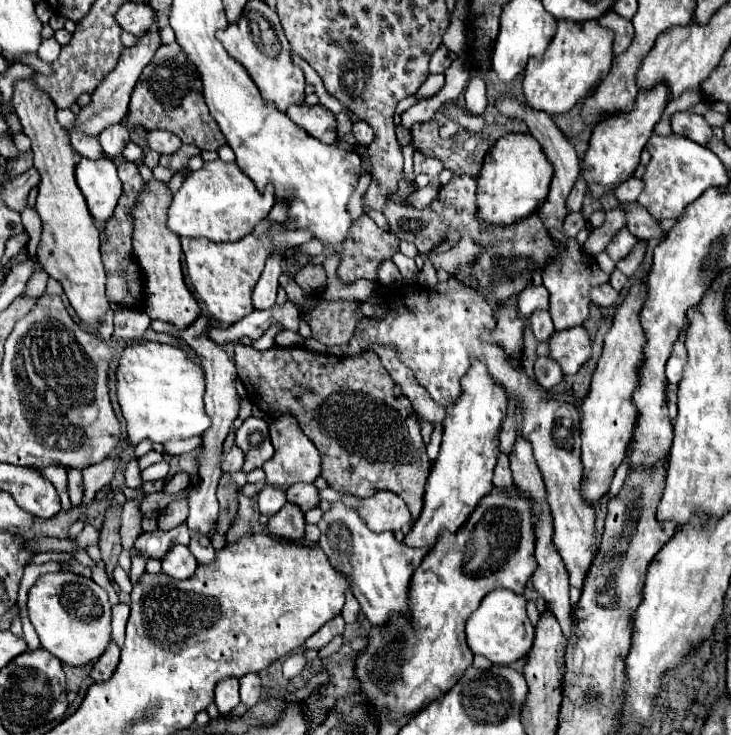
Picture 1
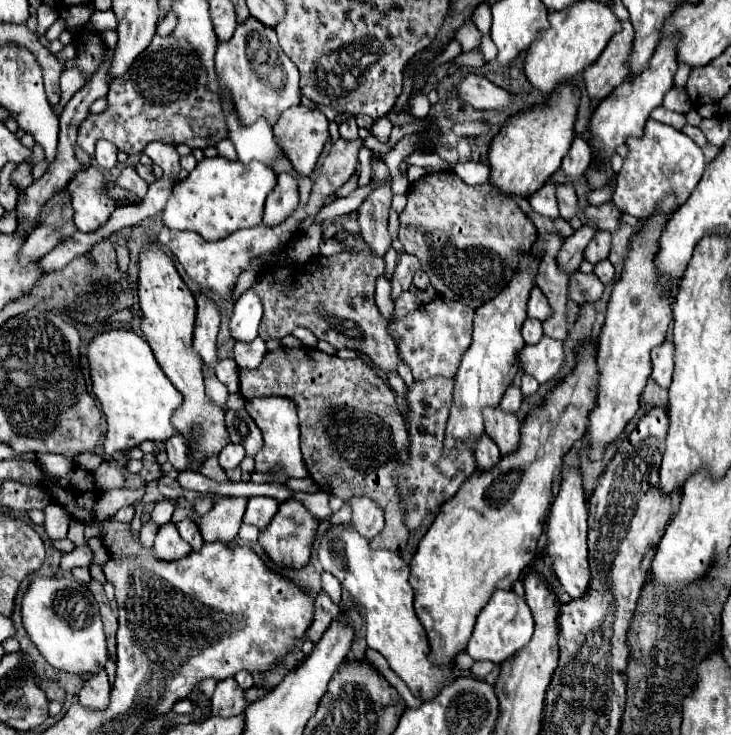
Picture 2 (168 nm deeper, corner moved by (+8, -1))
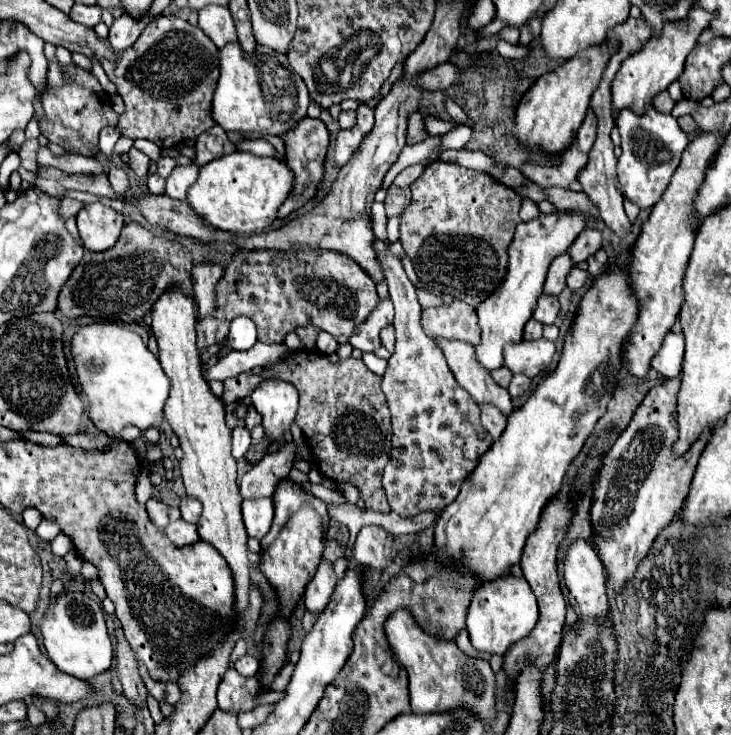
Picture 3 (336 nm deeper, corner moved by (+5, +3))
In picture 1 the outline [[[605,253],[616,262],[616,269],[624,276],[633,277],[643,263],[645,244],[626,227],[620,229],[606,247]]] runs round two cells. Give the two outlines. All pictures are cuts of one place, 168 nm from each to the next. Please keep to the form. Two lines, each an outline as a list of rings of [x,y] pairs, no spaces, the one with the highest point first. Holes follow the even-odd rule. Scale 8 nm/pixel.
[[[624,227],[620,229],[614,239],[610,241],[610,244],[605,249],[605,253],[610,255],[610,258],[613,259],[614,262],[618,262],[625,259],[626,256],[634,250],[634,247],[641,242],[642,240],[640,240],[639,237],[631,234],[631,231]]]
[[[642,241],[634,247],[634,250],[632,250],[632,252],[630,252],[625,259],[616,262],[615,268],[621,271],[624,276],[628,278],[633,277],[639,267],[641,267],[640,265],[643,264],[642,262],[645,257],[644,253],[645,244],[644,241]]]

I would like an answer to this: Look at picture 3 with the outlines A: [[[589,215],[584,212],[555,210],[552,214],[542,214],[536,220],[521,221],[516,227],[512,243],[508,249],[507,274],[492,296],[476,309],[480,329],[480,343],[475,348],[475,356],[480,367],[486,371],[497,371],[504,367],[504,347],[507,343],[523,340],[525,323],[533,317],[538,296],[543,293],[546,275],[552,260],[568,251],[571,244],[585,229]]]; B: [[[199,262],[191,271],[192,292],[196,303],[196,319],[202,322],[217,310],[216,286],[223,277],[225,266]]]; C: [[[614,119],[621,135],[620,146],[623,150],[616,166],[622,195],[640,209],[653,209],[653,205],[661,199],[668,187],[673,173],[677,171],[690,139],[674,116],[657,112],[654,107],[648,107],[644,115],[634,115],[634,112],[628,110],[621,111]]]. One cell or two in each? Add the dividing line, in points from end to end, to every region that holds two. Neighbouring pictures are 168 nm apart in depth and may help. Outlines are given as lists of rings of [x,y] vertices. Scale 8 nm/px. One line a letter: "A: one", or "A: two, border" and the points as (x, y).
A: one
B: one
C: one

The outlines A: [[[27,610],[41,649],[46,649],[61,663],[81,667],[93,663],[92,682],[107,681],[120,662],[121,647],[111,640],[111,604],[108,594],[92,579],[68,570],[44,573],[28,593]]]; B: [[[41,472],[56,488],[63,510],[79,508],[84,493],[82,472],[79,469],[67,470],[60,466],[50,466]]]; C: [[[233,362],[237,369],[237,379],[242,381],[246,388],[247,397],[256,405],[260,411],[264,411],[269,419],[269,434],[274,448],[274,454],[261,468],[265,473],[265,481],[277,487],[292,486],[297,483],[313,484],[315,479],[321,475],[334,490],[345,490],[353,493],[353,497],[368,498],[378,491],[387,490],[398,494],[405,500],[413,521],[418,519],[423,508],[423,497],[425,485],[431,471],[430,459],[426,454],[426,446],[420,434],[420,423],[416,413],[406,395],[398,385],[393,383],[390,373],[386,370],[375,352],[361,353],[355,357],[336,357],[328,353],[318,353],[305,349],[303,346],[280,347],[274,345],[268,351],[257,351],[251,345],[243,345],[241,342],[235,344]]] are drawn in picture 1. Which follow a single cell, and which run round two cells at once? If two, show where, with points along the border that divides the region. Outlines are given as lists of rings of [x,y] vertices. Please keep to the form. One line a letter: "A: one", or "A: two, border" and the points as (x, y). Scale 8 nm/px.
A: two, border (111, 640), (98, 658), (92, 662)
B: two, border (67, 470), (66, 490), (70, 503), (73, 506)
C: two, border (269, 419), (289, 414), (296, 421), (299, 428), (320, 454), (321, 474)

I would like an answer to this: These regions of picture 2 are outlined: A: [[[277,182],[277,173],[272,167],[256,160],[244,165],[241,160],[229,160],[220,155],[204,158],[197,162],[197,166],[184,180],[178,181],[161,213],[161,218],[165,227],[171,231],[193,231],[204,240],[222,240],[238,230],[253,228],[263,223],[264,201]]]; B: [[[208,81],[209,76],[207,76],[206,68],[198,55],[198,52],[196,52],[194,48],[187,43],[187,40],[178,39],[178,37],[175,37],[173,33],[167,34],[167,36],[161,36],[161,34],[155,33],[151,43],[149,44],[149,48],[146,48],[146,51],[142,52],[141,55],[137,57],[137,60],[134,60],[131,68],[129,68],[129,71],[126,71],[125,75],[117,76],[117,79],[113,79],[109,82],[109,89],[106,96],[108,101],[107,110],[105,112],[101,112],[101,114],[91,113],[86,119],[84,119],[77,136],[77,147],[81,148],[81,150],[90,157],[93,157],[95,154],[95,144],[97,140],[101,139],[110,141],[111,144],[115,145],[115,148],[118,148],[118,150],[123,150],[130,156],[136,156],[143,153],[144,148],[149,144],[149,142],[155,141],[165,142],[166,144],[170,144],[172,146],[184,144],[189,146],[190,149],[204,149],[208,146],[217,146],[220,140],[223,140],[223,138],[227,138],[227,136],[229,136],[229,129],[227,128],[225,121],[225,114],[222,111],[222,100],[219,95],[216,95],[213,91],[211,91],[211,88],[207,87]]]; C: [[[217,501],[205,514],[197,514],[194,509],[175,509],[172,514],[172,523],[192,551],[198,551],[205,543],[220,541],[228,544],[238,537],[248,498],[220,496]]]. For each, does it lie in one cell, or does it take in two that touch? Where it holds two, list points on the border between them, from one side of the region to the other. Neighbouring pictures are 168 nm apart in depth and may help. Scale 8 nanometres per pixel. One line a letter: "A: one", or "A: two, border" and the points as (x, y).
A: one
B: one
C: two, border (175, 524), (183, 518), (192, 519), (197, 524), (198, 532), (205, 542)

